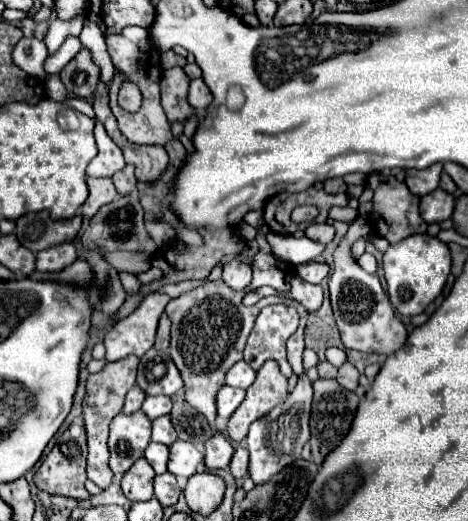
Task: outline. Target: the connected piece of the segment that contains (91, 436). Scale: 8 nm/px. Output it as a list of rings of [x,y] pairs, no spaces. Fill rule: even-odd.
[[[129,356],[125,360],[109,362],[101,372],[91,374],[87,380],[87,396],[83,400],[83,418],[85,418],[85,430],[87,430],[87,446],[89,446],[89,456],[87,456],[87,476],[93,480],[99,488],[109,488],[113,472],[109,470],[109,452],[107,452],[107,434],[109,434],[109,422],[121,412],[125,394],[133,388],[135,384],[135,374],[137,374],[137,356]]]

